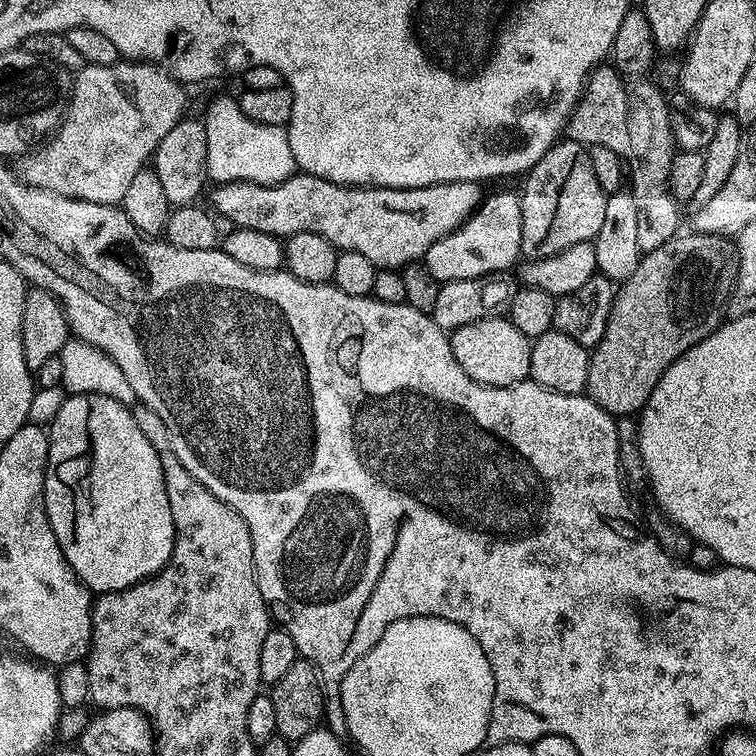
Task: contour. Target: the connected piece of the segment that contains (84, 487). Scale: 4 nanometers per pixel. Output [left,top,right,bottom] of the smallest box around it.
[44,394,174,593]

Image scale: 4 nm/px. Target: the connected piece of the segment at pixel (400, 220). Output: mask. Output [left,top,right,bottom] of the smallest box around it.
[207,174,482,269]

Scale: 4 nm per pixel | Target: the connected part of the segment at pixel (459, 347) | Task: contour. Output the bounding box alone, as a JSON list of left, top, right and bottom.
[450,315,532,388]

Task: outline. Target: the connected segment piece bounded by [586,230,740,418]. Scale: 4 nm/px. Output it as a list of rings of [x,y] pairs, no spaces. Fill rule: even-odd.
[[[695,230],[689,233],[689,236],[672,236],[670,242],[662,242],[658,250],[643,253],[637,269],[616,288],[610,318],[606,322],[606,334],[602,334],[588,357],[586,389],[586,395],[613,418],[631,417],[639,413],[670,365],[686,354],[690,346],[702,342],[702,338],[718,330],[726,319],[732,289],[736,286],[736,275],[740,269],[737,245],[726,236]]]

